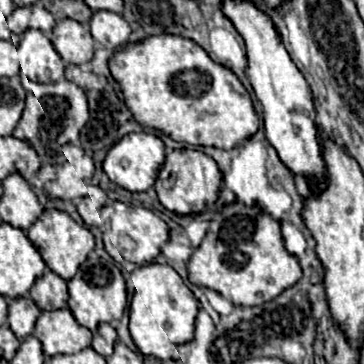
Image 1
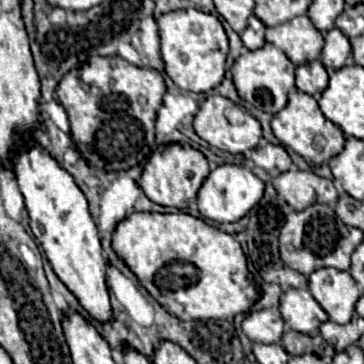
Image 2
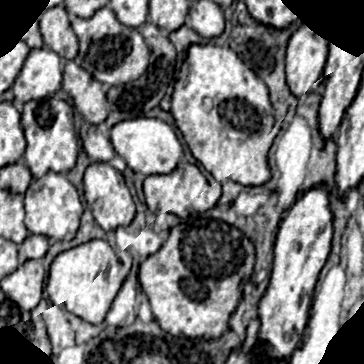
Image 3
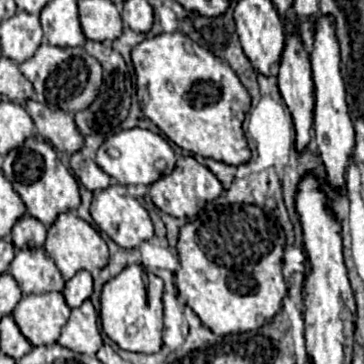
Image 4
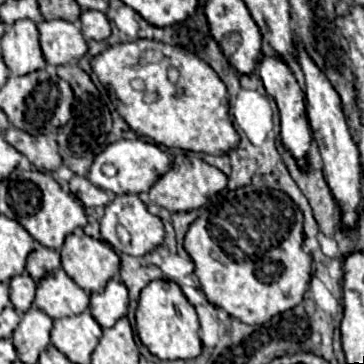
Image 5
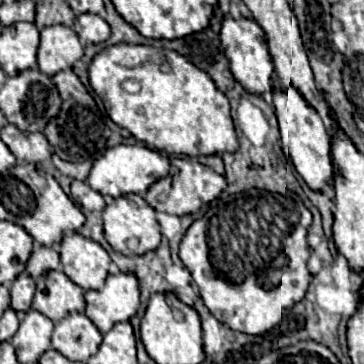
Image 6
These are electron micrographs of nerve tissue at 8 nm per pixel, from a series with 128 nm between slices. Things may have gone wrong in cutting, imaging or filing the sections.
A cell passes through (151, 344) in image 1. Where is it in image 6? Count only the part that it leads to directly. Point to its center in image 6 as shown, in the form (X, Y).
(171, 331)

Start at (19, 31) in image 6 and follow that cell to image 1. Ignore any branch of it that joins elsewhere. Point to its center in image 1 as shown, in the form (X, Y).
(37, 61)

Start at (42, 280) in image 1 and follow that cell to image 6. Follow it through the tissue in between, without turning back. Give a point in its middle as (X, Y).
(43, 259)

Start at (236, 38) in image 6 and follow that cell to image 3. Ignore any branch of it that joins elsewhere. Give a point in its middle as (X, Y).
(307, 53)

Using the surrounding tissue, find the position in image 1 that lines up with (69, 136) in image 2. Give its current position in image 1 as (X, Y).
(289, 228)

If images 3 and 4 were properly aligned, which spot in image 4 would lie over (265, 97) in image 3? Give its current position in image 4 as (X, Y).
(228, 66)

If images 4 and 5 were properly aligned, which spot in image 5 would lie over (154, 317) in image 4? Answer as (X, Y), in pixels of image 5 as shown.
(186, 320)

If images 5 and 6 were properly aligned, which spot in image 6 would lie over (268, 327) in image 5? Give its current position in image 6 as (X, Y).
(268, 333)

